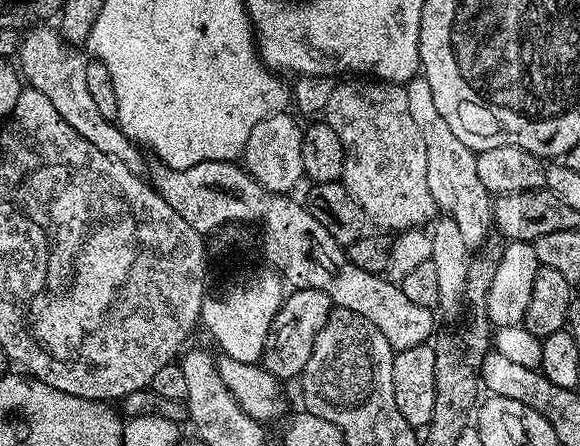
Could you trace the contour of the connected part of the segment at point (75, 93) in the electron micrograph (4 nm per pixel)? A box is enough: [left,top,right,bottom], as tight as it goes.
[17,23,143,174]

